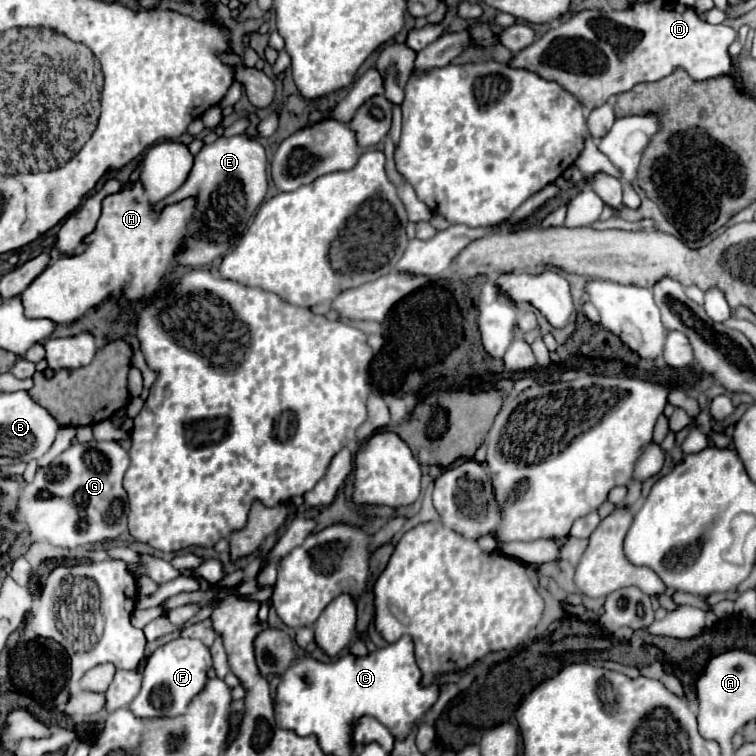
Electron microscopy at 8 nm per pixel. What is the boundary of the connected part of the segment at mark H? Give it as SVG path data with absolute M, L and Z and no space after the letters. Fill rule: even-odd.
M126 182L122 184L122 190L116 194L110 194L102 200L102 216L96 224L96 228L84 238L84 250L76 250L70 256L62 256L56 262L52 262L40 276L32 280L32 284L18 294L24 302L24 310L28 318L48 318L56 324L74 324L78 318L82 318L90 308L96 308L108 300L116 300L118 308L126 308L136 300L142 300L150 294L154 294L158 288L166 286L168 272L178 266L176 252L182 250L182 240L186 240L188 222L194 218L198 198L190 196L174 204L166 204L162 210L156 210L144 196L142 182Z

